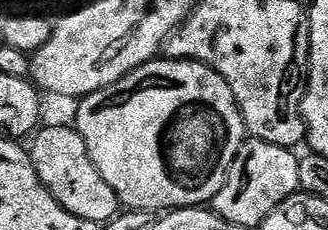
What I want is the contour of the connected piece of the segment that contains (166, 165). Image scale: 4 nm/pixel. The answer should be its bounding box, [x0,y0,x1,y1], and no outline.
[74,57,246,213]

